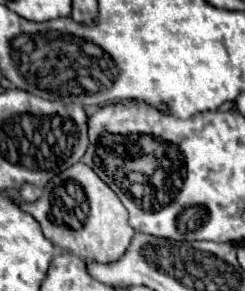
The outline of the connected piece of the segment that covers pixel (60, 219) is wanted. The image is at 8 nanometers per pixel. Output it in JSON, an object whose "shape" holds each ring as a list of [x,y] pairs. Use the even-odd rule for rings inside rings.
{"shape":[[[76,163],[56,175],[44,187],[42,197],[36,203],[24,203],[22,211],[38,221],[46,239],[82,259],[116,261],[134,235],[134,229],[128,225],[128,211],[118,195],[84,163]]]}

